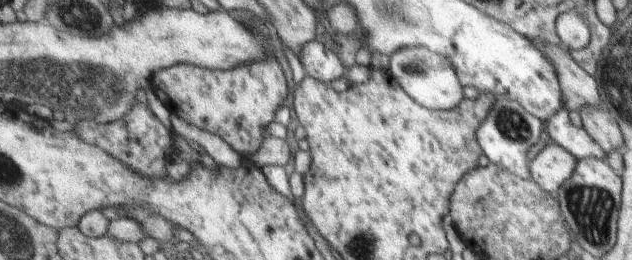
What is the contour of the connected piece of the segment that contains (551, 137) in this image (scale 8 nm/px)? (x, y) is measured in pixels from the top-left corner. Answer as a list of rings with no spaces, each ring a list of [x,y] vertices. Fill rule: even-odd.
[[[559,107],[554,116],[542,121],[544,137],[548,143],[561,146],[575,159],[595,158],[606,161],[604,151],[580,127],[572,127],[566,109]]]

